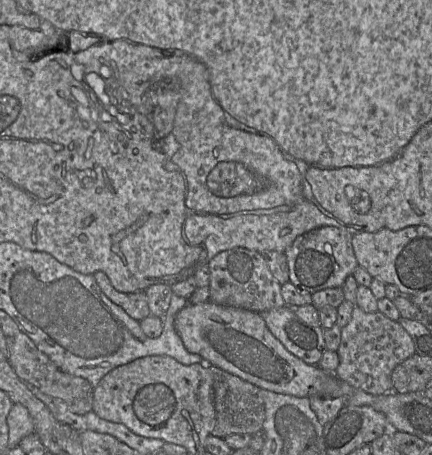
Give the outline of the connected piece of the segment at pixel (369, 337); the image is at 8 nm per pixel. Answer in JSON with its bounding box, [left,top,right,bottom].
[335,305,416,395]

